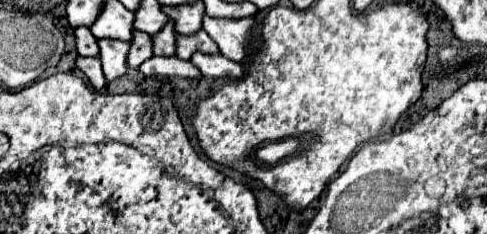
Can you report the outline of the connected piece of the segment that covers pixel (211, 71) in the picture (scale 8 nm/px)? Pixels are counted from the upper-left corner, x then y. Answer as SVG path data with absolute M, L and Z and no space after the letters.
M193 54L191 62L201 70L203 76L209 78L243 78L243 66L239 62L223 58L221 54Z

